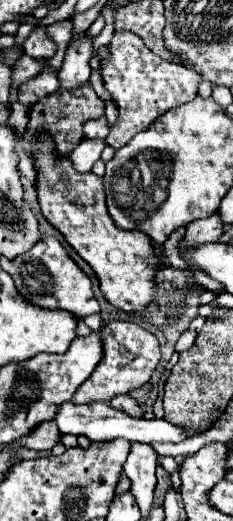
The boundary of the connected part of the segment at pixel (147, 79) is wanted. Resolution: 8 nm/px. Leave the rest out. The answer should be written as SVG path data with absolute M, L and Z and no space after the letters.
M117 32L109 44L111 58L101 62L101 72L105 88L111 92L111 100L119 106L119 120L105 138L105 142L119 150L135 134L147 130L163 112L193 100L201 76L195 70L185 68L183 64L165 62L157 54L153 54L135 32Z

